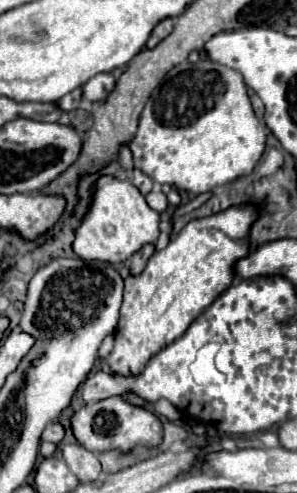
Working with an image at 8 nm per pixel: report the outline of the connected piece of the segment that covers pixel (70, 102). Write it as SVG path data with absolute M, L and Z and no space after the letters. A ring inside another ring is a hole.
M79 87L79 89L73 89L73 91L71 91L71 93L67 93L63 99L59 99L59 101L57 101L57 105L59 105L61 109L65 109L65 111L73 111L73 109L77 109L77 107L79 107L81 93L83 93L83 89L81 89L81 87Z

